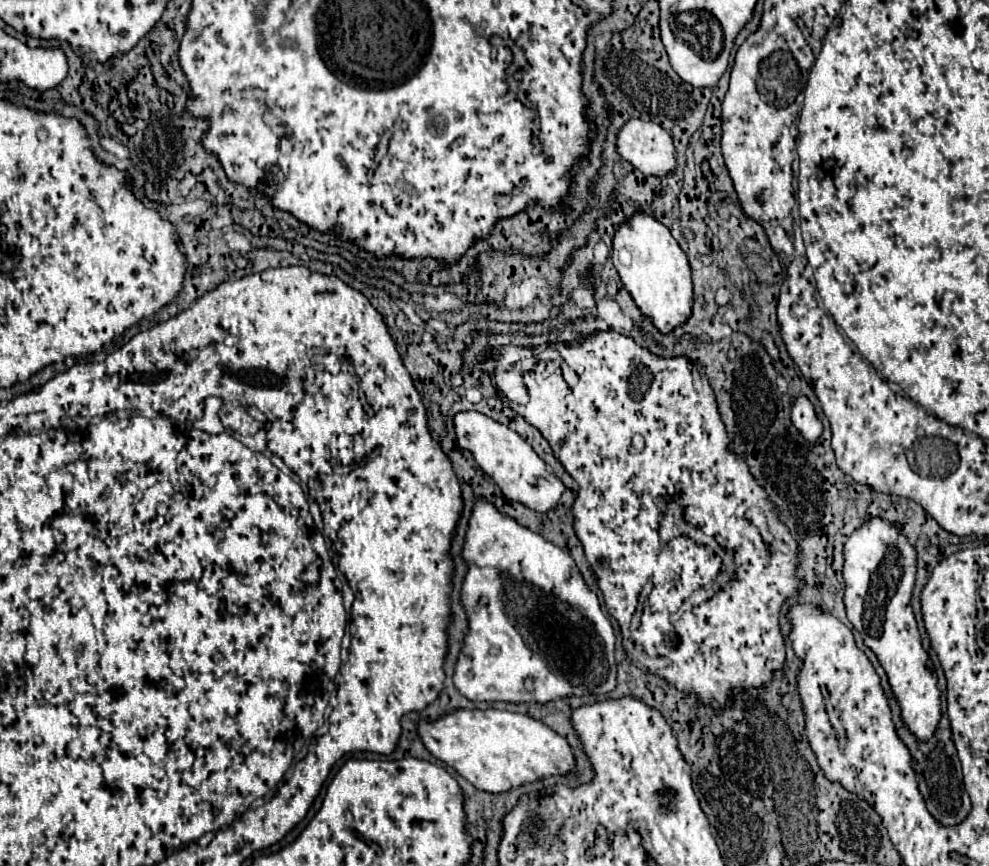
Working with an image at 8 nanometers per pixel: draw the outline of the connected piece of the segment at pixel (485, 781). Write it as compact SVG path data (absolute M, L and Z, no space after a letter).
M454 709L436 721L420 719L416 725L418 737L422 739L424 747L440 761L444 761L448 767L456 769L460 777L470 781L476 789L488 791L488 793L502 793L510 791L518 785L532 783L536 777L548 777L548 775L562 775L568 771L574 771L574 757L570 751L570 745L564 737L554 733L548 725L542 721L536 721L522 713L512 711L498 711L498 709Z

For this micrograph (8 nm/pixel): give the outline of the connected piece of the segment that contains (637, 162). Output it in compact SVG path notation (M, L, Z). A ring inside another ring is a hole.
M628 119L616 135L616 151L644 175L664 177L676 167L672 137L652 121Z

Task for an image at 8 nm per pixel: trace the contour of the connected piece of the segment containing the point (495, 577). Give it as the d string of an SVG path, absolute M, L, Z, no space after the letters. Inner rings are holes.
M478 497L468 521L462 559L466 561L466 575L462 581L460 603L468 615L468 633L454 665L454 685L464 697L474 703L546 703L564 695L582 697L586 693L604 695L614 691L614 629L606 619L598 597L586 587L568 553L542 539L538 533L518 525L506 513L500 513L484 497ZM520 631L528 631L528 641Z

